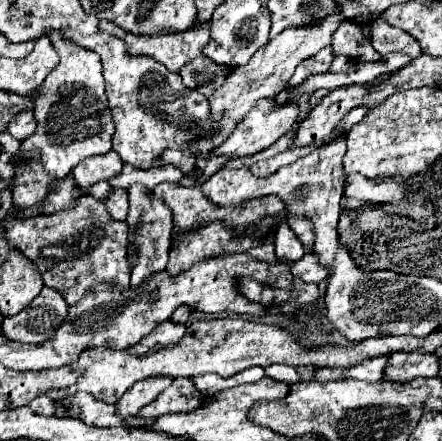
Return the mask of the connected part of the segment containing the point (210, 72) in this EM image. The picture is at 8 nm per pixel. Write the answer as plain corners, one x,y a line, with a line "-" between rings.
207,56
195,58
187,66
183,66
183,70
179,74
181,74
185,86
189,86
191,90
199,90
205,96
209,96
215,88
219,88
223,84
225,76
227,76
225,68
223,66
217,66

